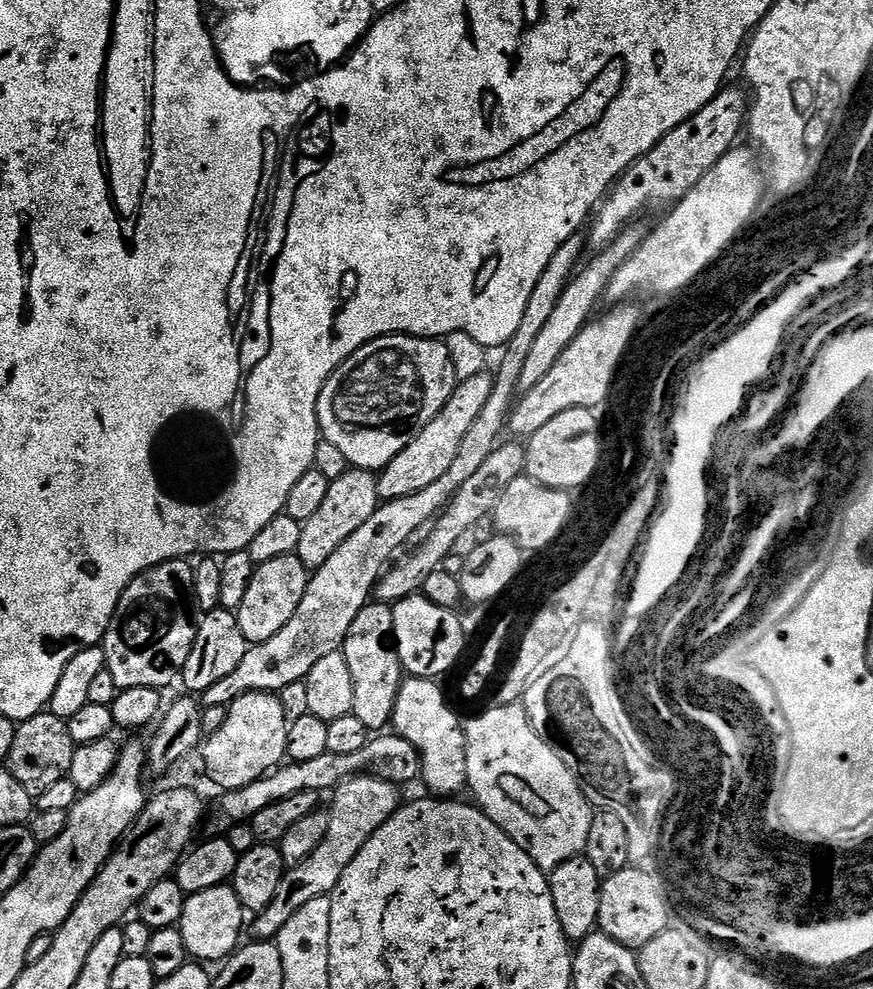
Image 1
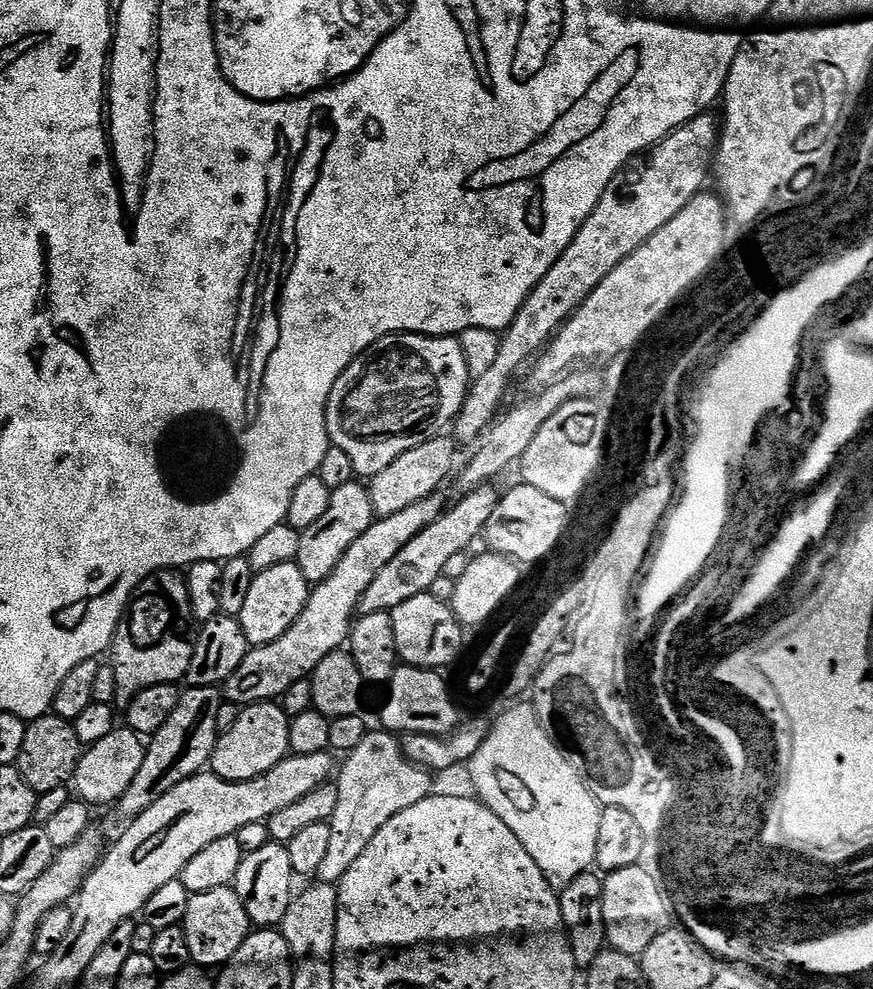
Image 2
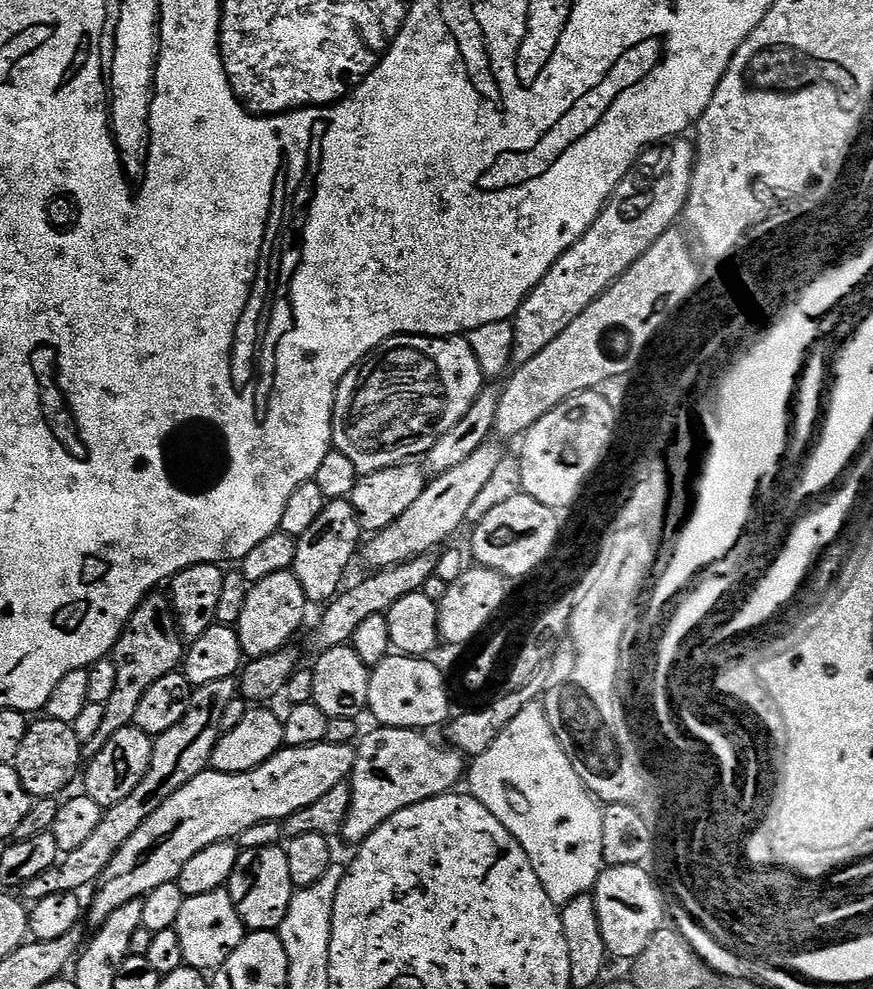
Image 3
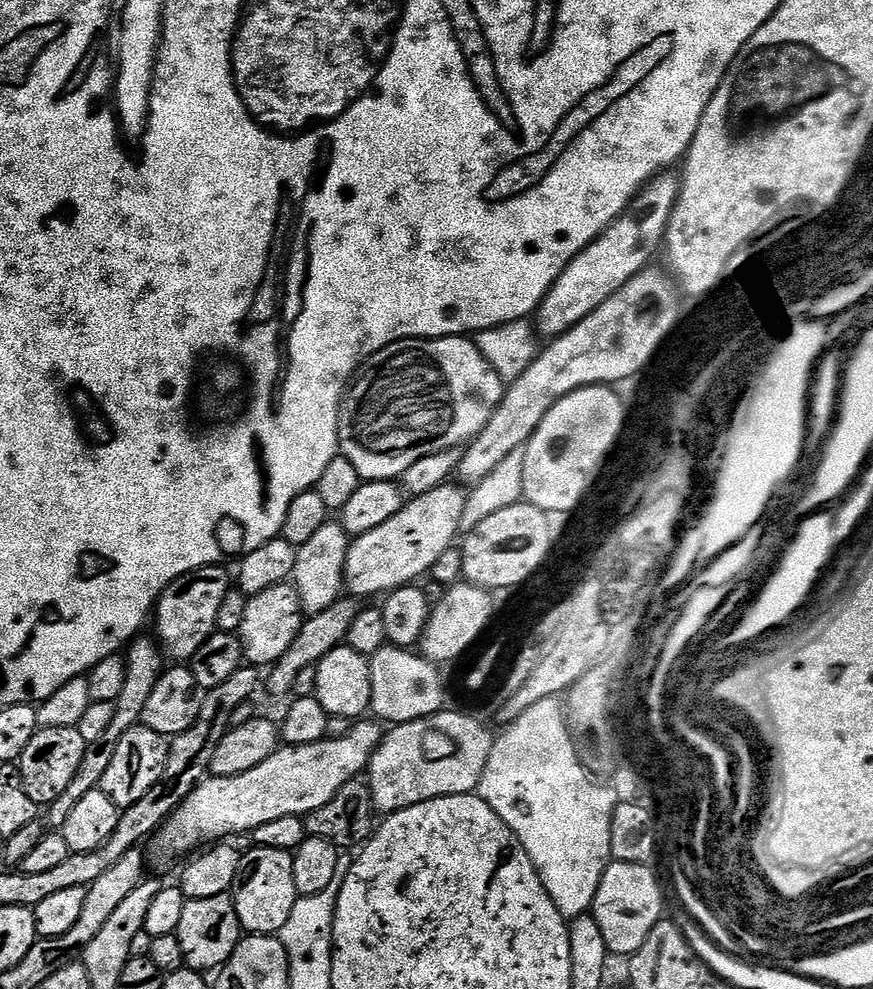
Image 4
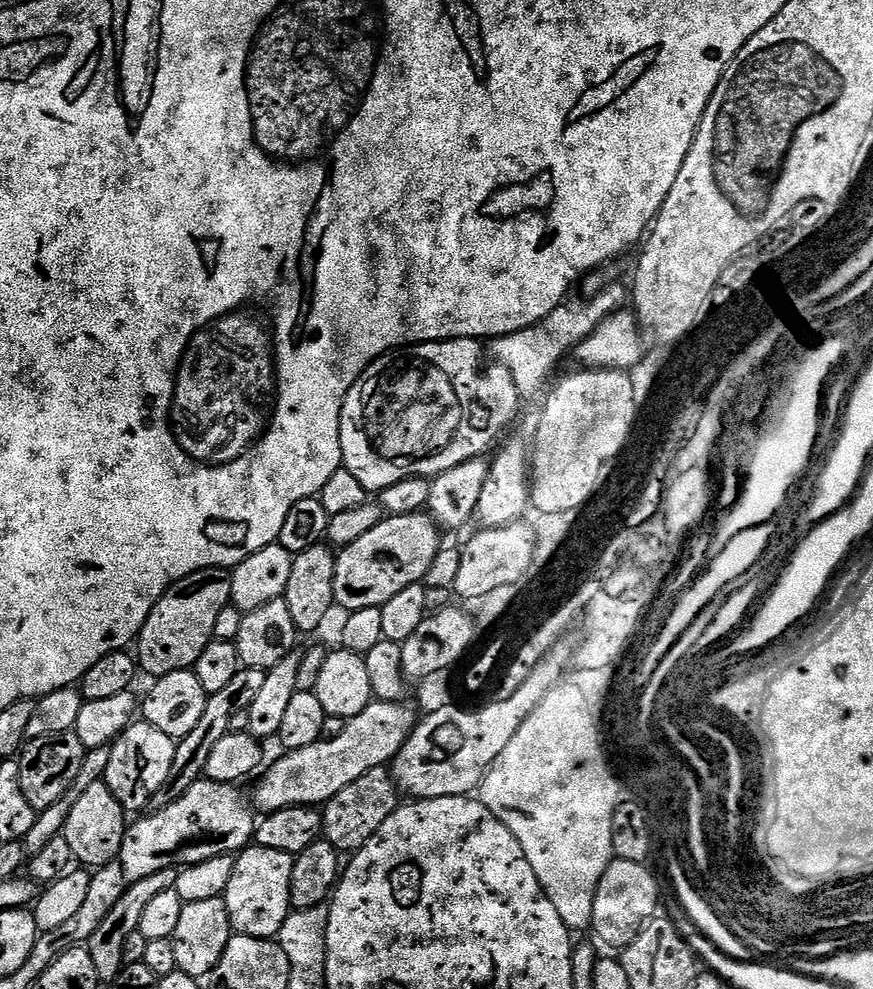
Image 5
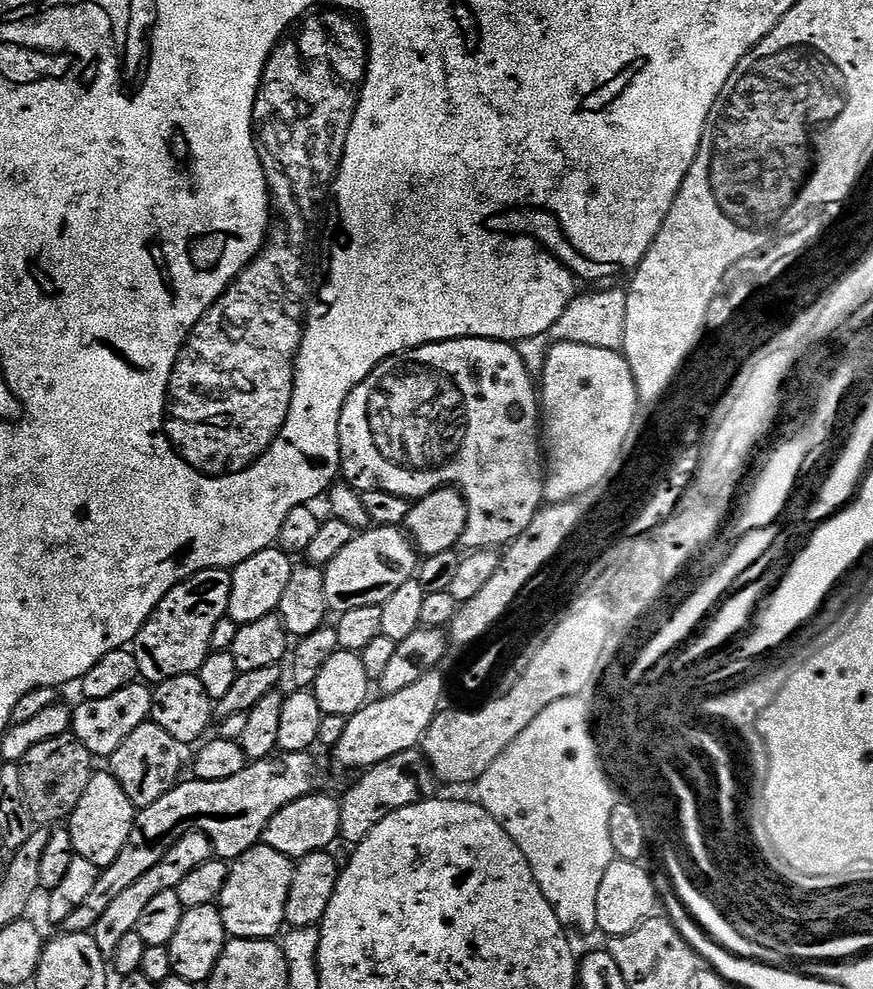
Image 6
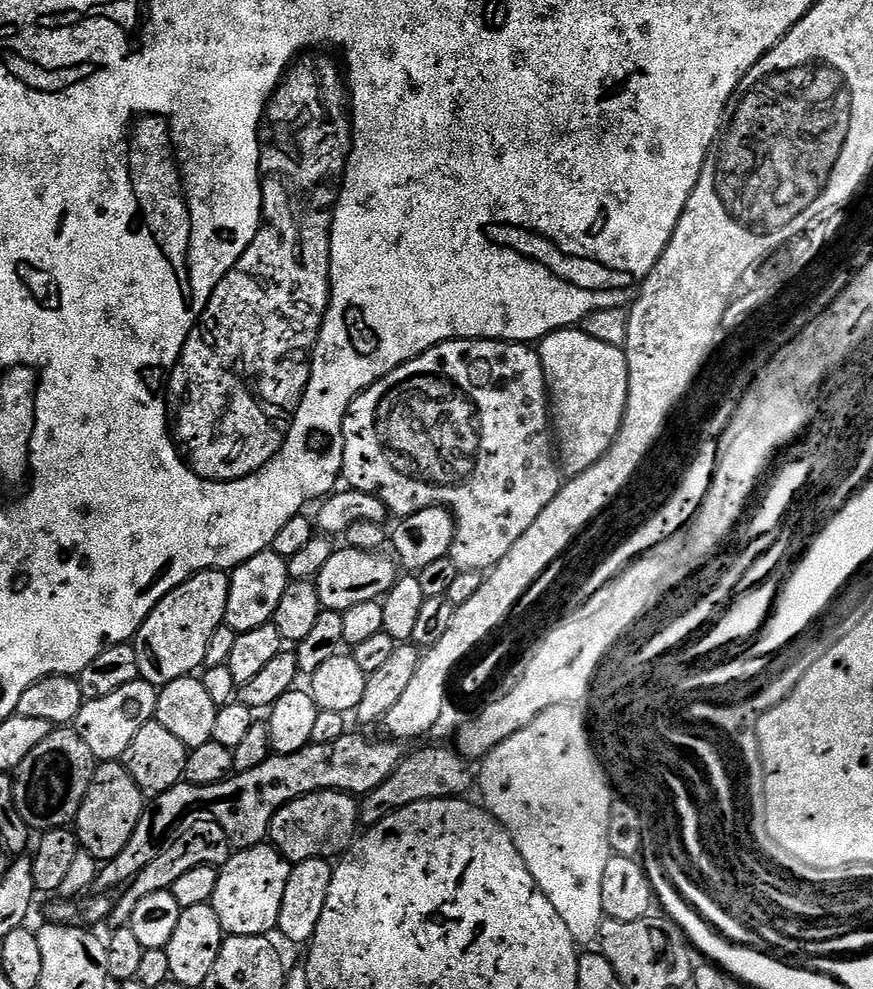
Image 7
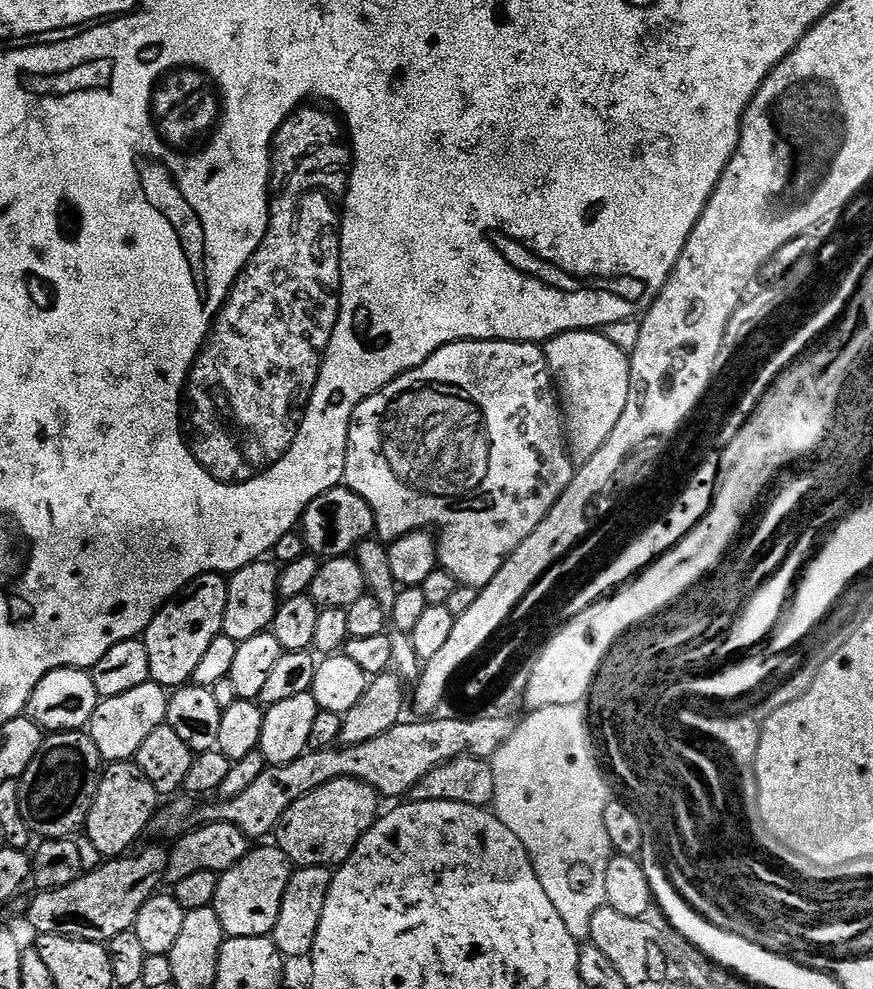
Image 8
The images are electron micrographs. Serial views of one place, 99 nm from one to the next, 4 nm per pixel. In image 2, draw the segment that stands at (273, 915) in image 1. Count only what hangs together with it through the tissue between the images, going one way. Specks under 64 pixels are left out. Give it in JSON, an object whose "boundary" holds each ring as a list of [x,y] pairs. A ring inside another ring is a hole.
{"boundary":[[[376,730],[369,731],[368,736],[362,738],[362,742],[358,742],[358,746],[354,746],[354,750],[347,753],[347,755],[343,757],[343,760],[344,765],[342,765],[341,768],[339,765],[338,775],[334,780],[335,784],[338,786],[338,807],[334,810],[331,820],[328,821],[328,825],[330,826],[330,846],[326,853],[326,858],[322,861],[322,866],[318,866],[318,870],[315,874],[315,879],[319,881],[319,883],[331,884],[333,886],[339,885],[341,878],[346,874],[346,870],[350,870],[350,866],[354,866],[355,860],[362,855],[362,850],[366,850],[366,846],[370,846],[370,838],[374,838],[374,834],[378,834],[378,830],[382,830],[382,826],[386,826],[386,822],[390,822],[390,818],[394,818],[394,814],[402,814],[402,810],[410,810],[410,806],[422,802],[433,791],[431,780],[433,777],[404,756],[401,748],[401,741],[387,730],[381,730],[381,732],[376,732]]]}

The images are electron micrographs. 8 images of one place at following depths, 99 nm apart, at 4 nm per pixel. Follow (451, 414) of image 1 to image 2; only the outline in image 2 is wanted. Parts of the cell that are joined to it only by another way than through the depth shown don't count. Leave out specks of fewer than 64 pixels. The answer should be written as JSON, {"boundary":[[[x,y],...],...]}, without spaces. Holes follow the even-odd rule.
{"boundary":[[[441,434],[432,440],[422,442],[422,446],[414,446],[414,450],[406,450],[386,470],[382,470],[378,475],[371,477],[367,485],[372,503],[373,513],[377,517],[398,514],[398,510],[406,510],[406,506],[414,506],[414,502],[422,502],[422,498],[437,495],[441,491],[444,479],[452,472],[452,467],[456,464],[456,448],[458,444],[455,439]]]}

